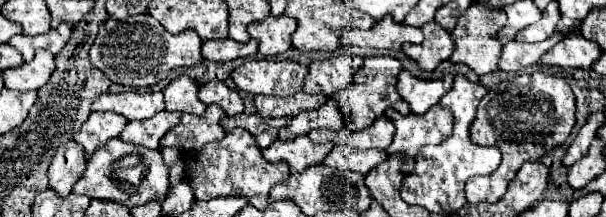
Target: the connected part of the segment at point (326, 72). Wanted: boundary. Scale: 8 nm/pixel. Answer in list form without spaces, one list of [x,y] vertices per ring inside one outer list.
[[[335,56],[327,60],[313,60],[309,66],[309,74],[305,76],[303,90],[309,94],[325,94],[333,96],[337,90],[345,88],[353,74],[361,68],[361,56]]]

